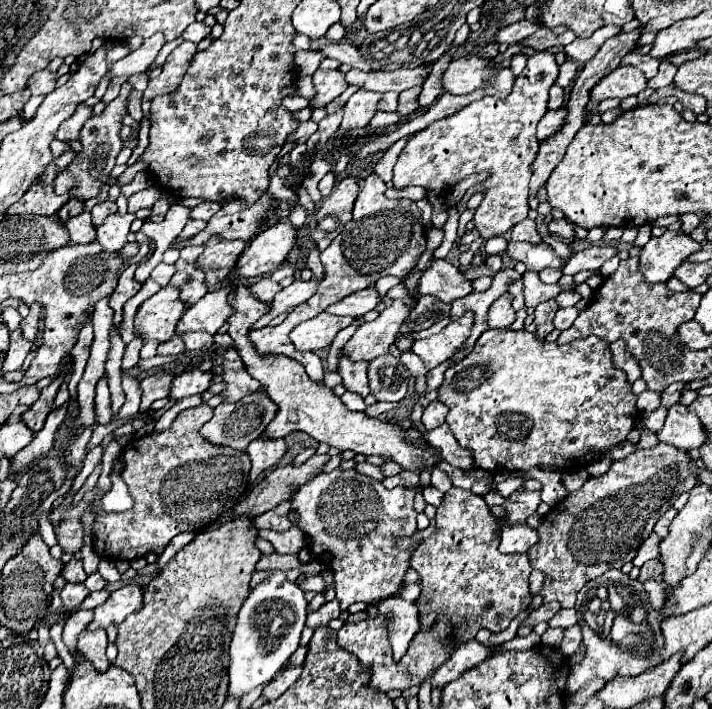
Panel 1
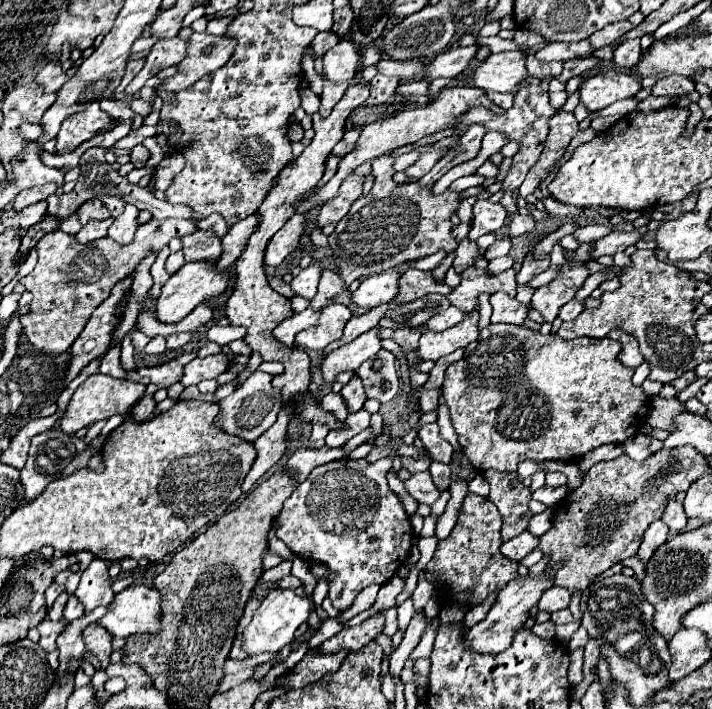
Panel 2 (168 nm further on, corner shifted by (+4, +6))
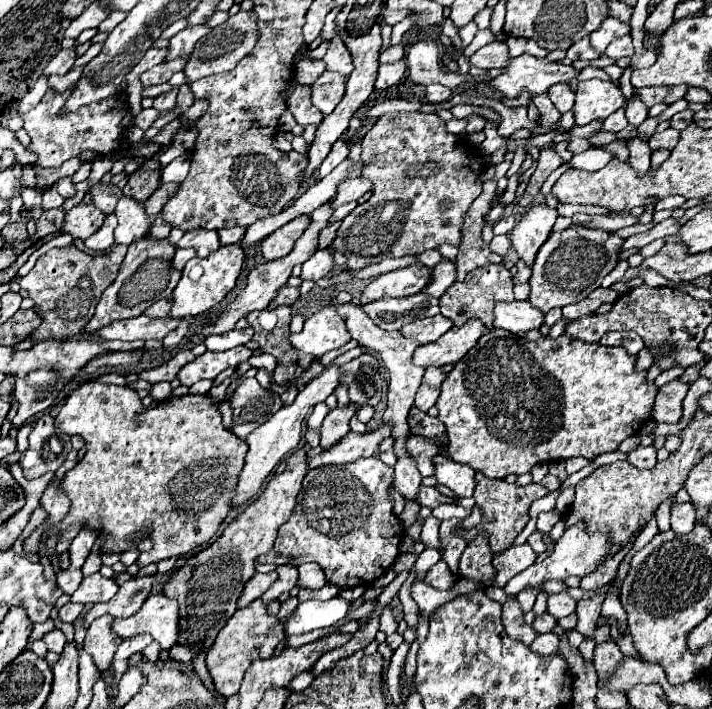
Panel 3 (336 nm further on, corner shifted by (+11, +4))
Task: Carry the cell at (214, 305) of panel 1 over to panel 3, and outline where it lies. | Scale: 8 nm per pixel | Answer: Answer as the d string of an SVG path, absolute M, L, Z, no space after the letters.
M146 315L128 319L128 321L116 321L112 325L102 327L96 337L100 339L120 339L120 341L148 341L148 339L164 339L170 331L176 329L180 321L178 319L148 319Z

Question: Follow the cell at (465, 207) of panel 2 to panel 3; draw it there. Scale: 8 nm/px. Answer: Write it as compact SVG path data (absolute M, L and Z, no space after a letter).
M486 181L480 197L472 203L464 217L462 225L462 241L458 245L458 257L456 257L456 267L458 267L458 281L464 281L466 273L472 269L484 265L484 263L502 263L502 257L490 251L488 243L482 239L482 227L484 227L484 217L492 209L492 199L496 195L498 183L496 181Z

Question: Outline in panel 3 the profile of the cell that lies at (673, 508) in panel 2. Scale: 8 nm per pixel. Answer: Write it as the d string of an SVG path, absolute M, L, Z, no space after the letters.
M676 503L672 507L672 531L686 535L696 525L696 509L692 503Z

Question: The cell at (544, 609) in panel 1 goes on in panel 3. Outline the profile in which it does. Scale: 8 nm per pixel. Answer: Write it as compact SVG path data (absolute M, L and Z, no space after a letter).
M568 593L548 595L548 613L556 619L562 619L576 611L576 601Z

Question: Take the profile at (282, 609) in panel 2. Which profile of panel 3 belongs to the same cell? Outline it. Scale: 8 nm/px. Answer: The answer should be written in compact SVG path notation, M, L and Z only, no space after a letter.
M332 597L328 601L302 601L298 609L292 613L288 621L284 621L286 635L302 635L312 629L322 629L338 623L348 615L352 601L344 601L340 597Z

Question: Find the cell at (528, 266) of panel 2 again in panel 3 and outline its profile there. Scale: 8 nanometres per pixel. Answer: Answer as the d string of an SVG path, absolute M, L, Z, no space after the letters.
M534 205L524 213L524 217L510 231L510 241L518 257L524 259L528 267L534 263L538 249L548 239L556 217L558 213L554 207Z

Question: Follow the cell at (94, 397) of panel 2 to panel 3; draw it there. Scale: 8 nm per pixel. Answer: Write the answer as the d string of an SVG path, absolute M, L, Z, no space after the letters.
M88 381L74 389L64 401L54 425L58 432L80 435L86 441L86 455L62 479L62 489L72 501L70 513L60 525L50 525L50 519L40 525L24 541L26 551L38 553L38 545L46 541L48 535L64 531L68 525L82 521L84 527L96 531L104 539L102 553L122 553L138 545L138 541L130 541L130 535L134 535L140 527L150 527L152 533L148 537L154 541L154 547L148 553L140 553L136 561L140 567L144 567L194 551L210 541L224 523L230 511L230 499L236 489L238 473L244 467L248 445L222 427L220 403L208 393L170 397L156 407L144 409L136 390Z

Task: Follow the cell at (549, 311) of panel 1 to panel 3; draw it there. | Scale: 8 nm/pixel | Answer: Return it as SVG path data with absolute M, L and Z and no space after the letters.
M570 225L564 231L552 231L548 241L540 247L532 265L530 303L548 313L552 307L564 307L582 301L602 285L602 279L616 267L624 239L584 225Z

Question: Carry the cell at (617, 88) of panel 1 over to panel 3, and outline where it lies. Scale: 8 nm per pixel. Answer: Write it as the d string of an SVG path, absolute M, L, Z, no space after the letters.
M578 81L576 85L576 103L574 103L574 117L576 125L588 125L592 121L604 121L608 115L624 107L624 95L620 87L612 81Z

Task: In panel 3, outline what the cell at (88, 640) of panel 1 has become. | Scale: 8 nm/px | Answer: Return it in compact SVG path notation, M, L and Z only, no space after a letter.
M110 615L96 619L88 627L88 633L84 639L84 651L94 657L94 663L100 671L106 671L108 667L112 667L112 657L114 657L118 645L122 643L122 639L112 629L112 621L114 621L114 617L110 617Z

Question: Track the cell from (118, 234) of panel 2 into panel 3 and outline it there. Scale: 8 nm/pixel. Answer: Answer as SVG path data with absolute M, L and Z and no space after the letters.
M120 197L114 209L118 217L118 227L114 231L116 243L130 245L136 239L150 233L150 219L146 215L144 201L136 201L134 197Z

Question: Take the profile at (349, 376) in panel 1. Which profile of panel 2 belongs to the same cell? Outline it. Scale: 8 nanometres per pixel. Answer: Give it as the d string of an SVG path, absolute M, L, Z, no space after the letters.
M353 375L347 385L343 385L341 395L343 395L349 411L359 411L363 407L365 399L367 399L367 395L363 391L363 383L361 383L361 379L357 375Z

